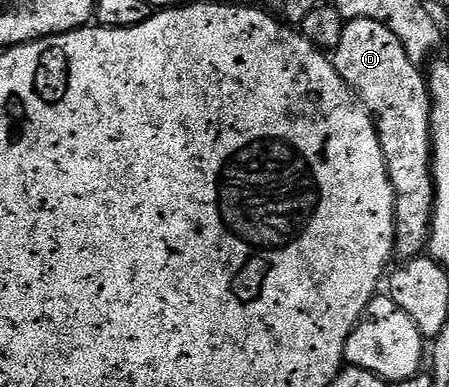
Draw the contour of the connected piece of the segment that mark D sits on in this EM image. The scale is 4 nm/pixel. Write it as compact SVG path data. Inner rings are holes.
M359 18L346 23L343 38L331 59L335 70L349 89L357 95L358 100L373 117L377 126L379 146L391 178L395 194L395 240L393 247L402 261L416 260L429 247L429 233L433 227L433 141L429 134L429 115L433 109L429 98L429 85L422 69L407 58L407 50L387 26L371 18Z

